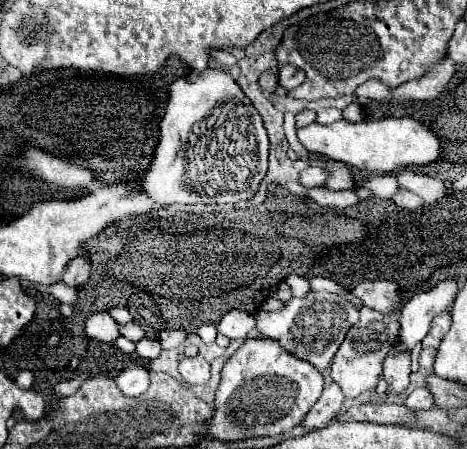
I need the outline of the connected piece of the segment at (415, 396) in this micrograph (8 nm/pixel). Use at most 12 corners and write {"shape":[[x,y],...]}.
{"shape":[[416,388],[408,396],[410,410],[426,410],[434,406],[430,388]]}

